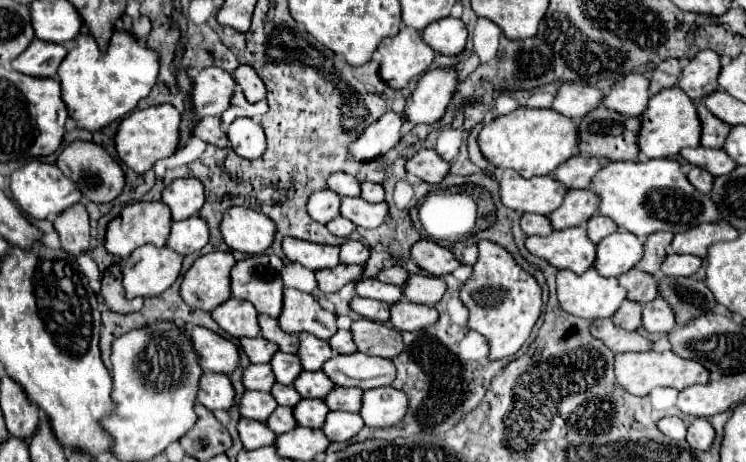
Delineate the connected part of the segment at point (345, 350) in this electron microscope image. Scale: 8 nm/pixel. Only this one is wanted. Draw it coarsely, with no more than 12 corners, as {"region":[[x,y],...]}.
{"region":[[338,330],[330,338],[336,354],[356,352],[356,344],[348,330]]}

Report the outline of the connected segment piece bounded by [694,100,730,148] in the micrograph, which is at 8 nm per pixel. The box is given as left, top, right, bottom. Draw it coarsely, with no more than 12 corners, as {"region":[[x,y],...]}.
{"region":[[694,100],[702,122],[700,146],[722,148],[730,126]]}

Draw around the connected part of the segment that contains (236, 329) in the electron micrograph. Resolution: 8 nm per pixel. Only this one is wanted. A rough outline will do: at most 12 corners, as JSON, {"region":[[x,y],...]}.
{"region":[[246,300],[216,306],[214,322],[234,338],[260,334],[258,312]]}

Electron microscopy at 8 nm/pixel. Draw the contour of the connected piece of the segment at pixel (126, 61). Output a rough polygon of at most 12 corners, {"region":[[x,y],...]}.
{"region":[[90,32],[58,68],[80,128],[100,130],[146,98],[160,54]]}

